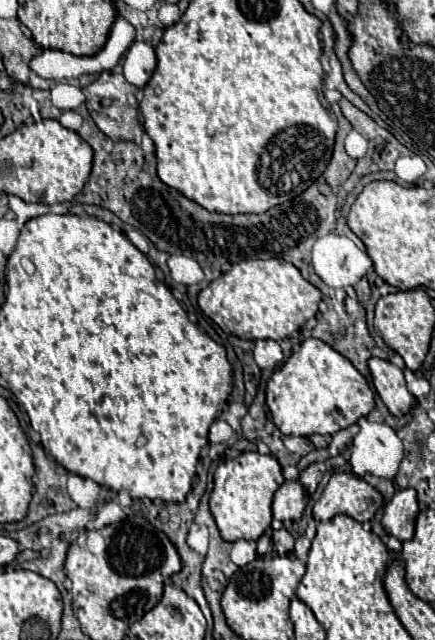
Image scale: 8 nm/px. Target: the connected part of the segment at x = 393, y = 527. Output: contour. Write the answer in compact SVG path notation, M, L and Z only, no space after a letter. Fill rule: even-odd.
M398 489L384 507L382 525L398 541L412 539L418 513L418 501L414 489Z

